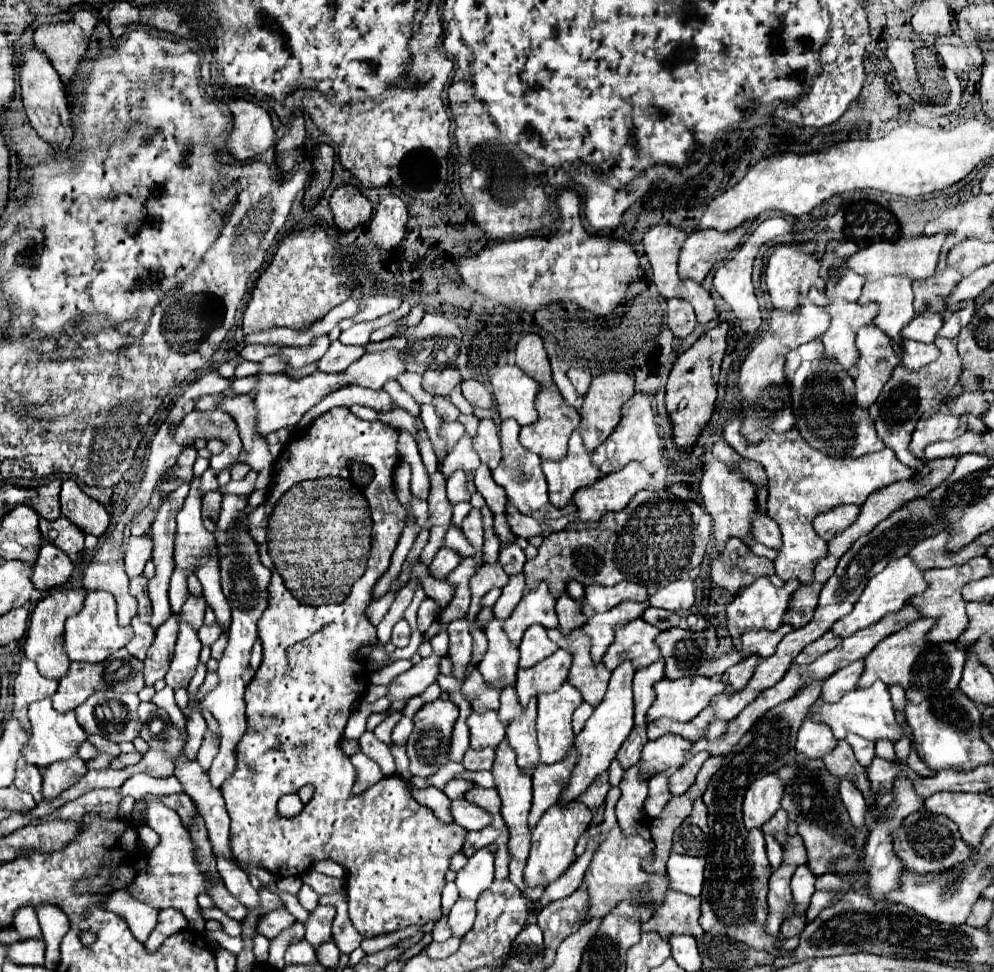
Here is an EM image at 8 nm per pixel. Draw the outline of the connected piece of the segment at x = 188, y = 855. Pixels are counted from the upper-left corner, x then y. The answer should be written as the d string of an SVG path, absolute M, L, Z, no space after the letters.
M151 801L147 807L147 825L159 835L159 845L147 855L147 869L137 873L137 877L133 879L131 885L127 885L127 891L131 895L137 895L137 899L141 899L143 903L163 911L169 907L177 907L177 911L181 911L185 915L185 919L189 921L189 927L197 933L203 933L203 919L199 915L199 905L197 905L197 895L205 893L209 883L205 879L205 875L199 871L199 865L195 861L195 851L193 851L193 843L189 839L189 833L185 829L185 825L181 823L181 817L177 815L177 811L165 807L159 801Z

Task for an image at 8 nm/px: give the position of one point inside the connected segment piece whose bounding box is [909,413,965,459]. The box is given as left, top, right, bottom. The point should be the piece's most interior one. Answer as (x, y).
(937, 427)

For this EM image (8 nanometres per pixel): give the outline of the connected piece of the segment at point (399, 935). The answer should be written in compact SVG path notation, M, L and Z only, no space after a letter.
M405 927L405 929L399 929L395 933L389 933L389 935L379 935L379 937L371 937L371 939L363 939L361 943L361 949L371 955L371 953L377 953L377 951L383 951L395 943L399 943L401 939L407 939L415 933L419 933L421 927Z

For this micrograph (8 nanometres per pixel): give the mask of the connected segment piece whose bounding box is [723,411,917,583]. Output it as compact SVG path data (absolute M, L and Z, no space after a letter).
M735 411L733 419L725 425L723 435L725 441L739 455L747 459L757 459L765 467L769 479L767 515L779 523L783 533L783 547L779 549L779 555L775 559L775 571L783 581L797 577L801 583L811 583L817 561L821 561L827 555L827 541L823 541L813 529L813 519L817 515L831 511L837 505L861 505L865 503L867 495L871 495L871 491L917 475L917 469L901 465L889 447L877 453L869 453L861 459L833 459L813 449L801 437L797 427L781 435L769 431L767 439L759 445L749 445L741 435L739 427L741 417Z

